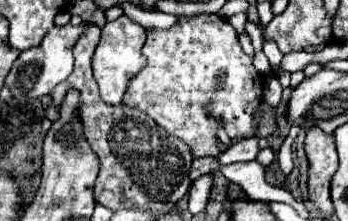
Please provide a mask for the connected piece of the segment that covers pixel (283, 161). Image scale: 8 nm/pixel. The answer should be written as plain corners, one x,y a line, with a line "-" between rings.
292,126
290,128
288,136
285,138
282,146
278,151
277,159
279,162
279,167
280,170
286,175
290,174
294,168
291,148
299,132
299,126

